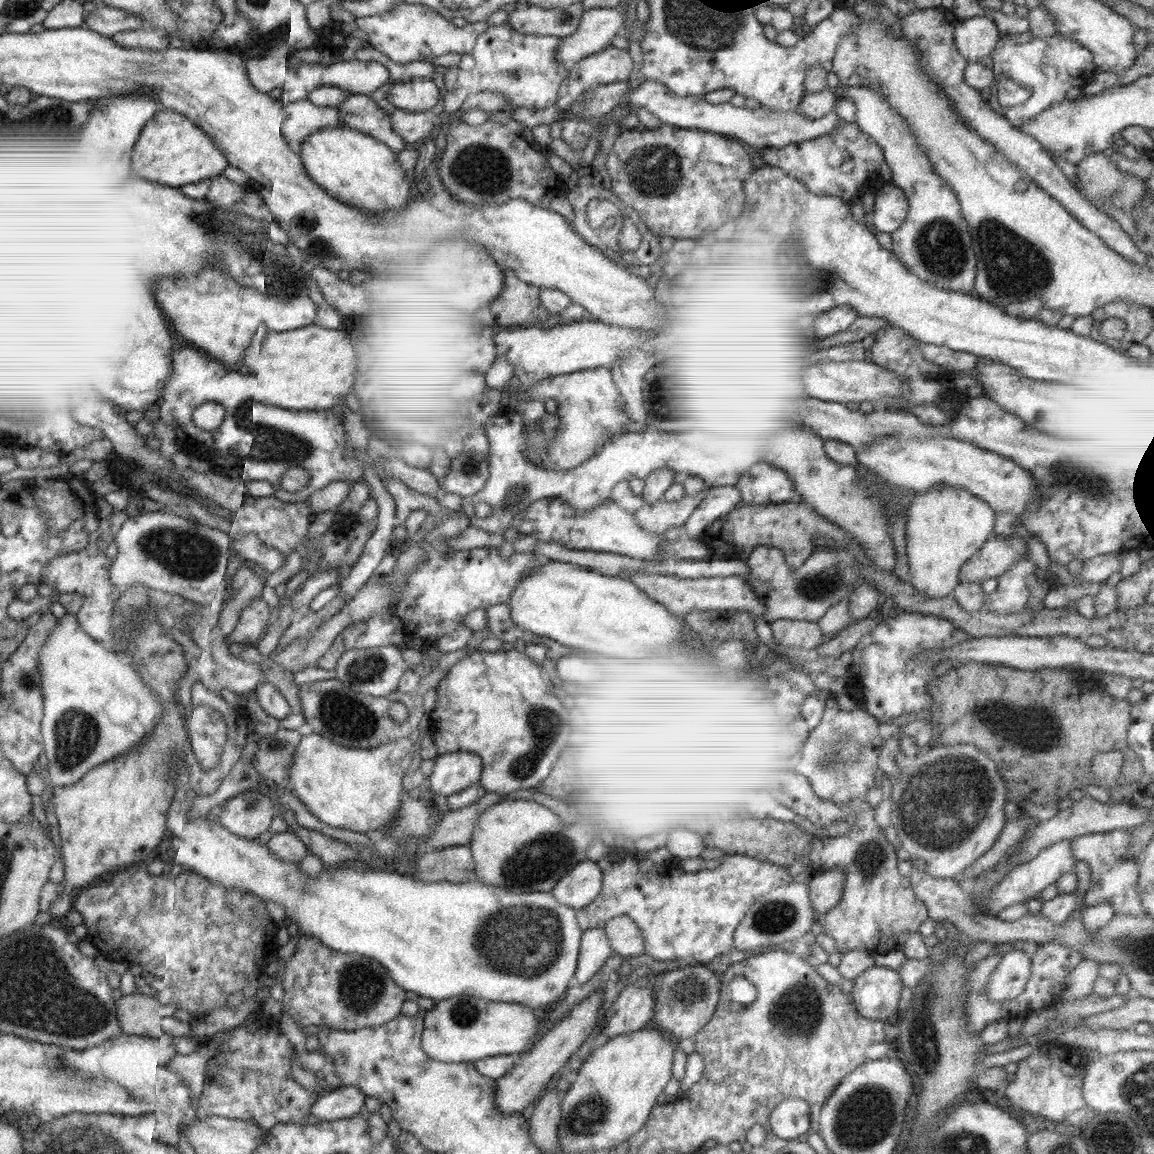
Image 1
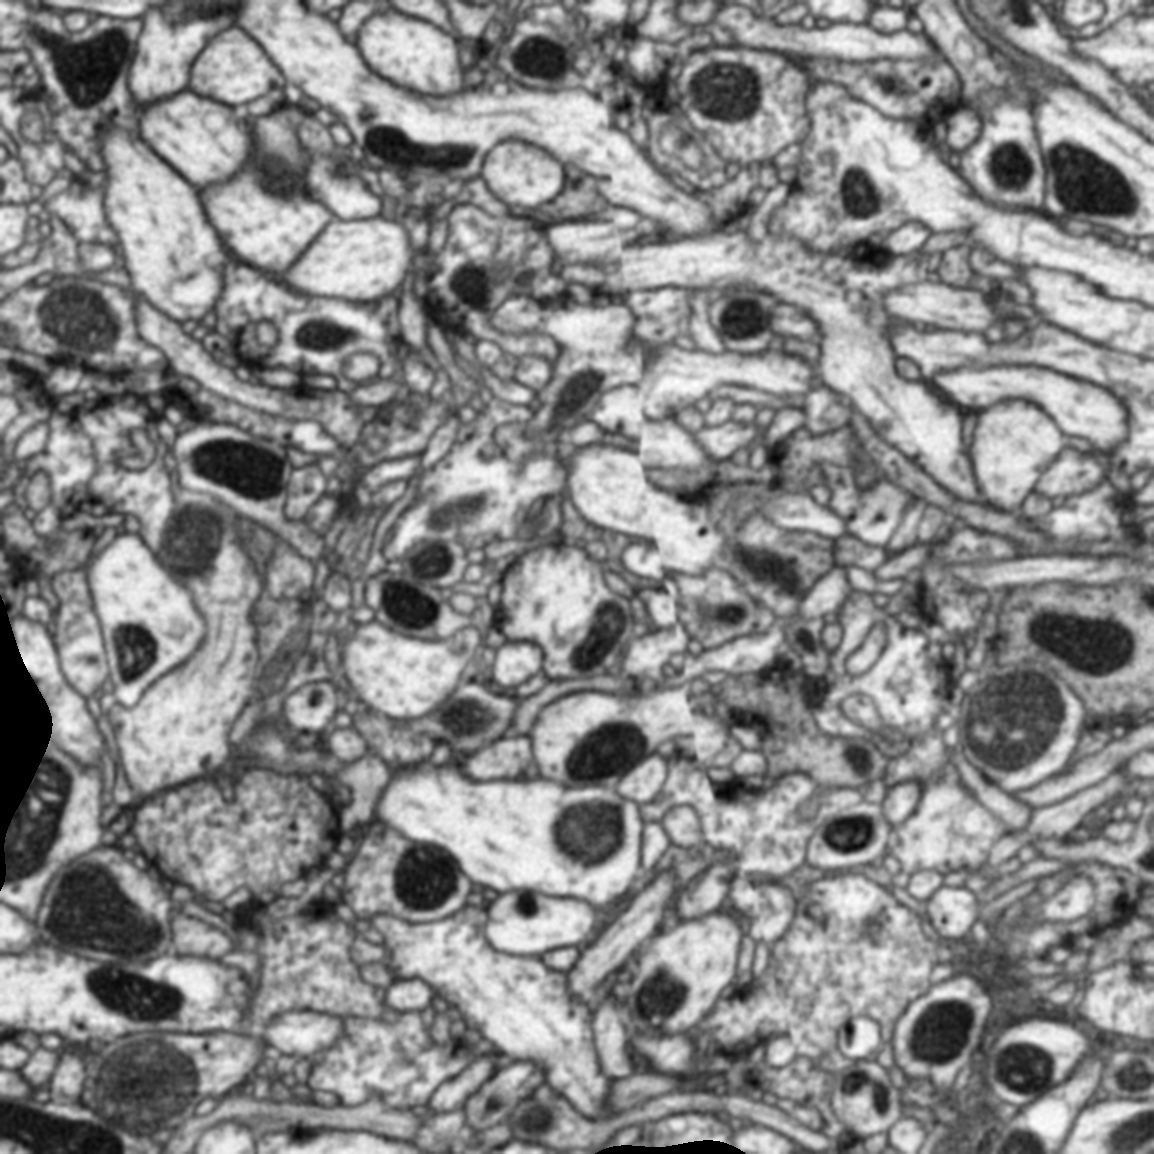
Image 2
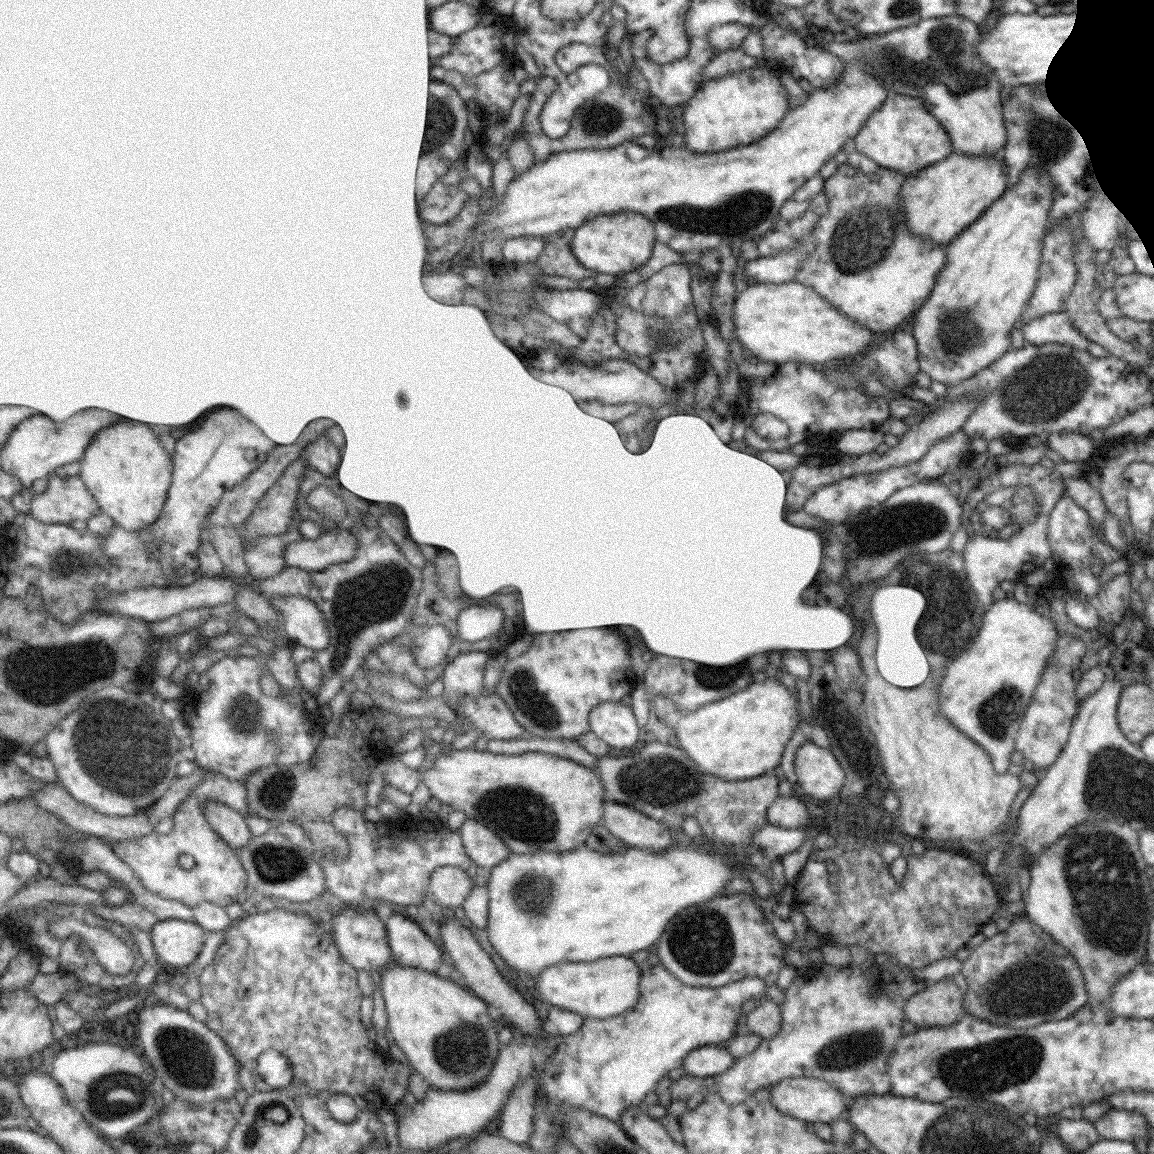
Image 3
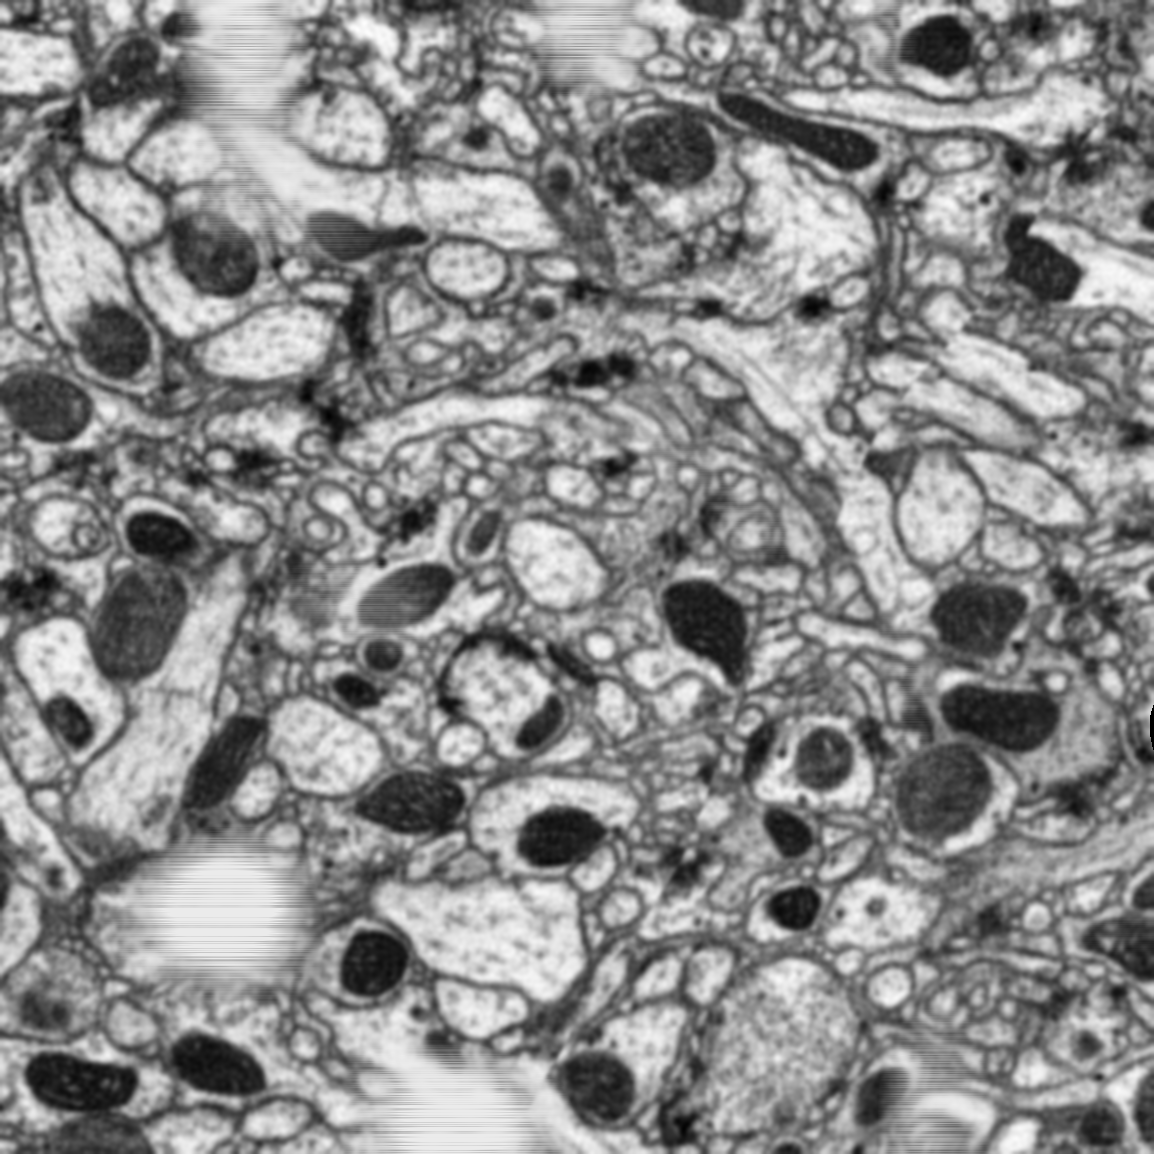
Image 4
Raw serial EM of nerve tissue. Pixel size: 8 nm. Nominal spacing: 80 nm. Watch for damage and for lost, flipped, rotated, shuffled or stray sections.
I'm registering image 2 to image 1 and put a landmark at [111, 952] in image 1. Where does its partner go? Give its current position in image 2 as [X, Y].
[170, 870]

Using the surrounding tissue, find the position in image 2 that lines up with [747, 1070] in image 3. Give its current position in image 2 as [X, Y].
[380, 1005]

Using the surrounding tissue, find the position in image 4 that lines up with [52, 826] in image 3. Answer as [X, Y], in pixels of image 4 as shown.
[1011, 873]

